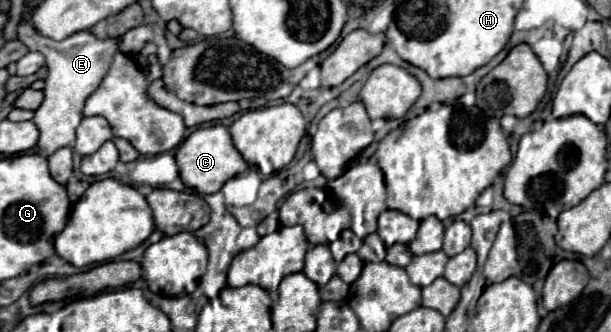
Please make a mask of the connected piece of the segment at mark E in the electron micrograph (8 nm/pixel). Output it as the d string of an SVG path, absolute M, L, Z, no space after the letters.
M20 23L18 29L18 39L30 49L38 51L46 57L48 65L48 77L46 77L46 87L44 87L44 101L34 113L34 125L40 131L38 139L38 149L44 151L46 155L52 155L60 147L72 147L74 143L74 131L82 121L82 107L86 97L100 85L116 49L118 39L96 39L88 31L74 33L62 41L54 41L48 37L40 37L36 29L32 29L30 23Z

